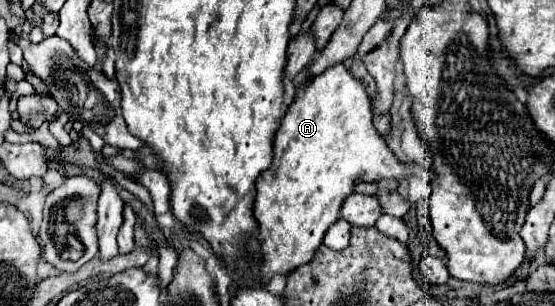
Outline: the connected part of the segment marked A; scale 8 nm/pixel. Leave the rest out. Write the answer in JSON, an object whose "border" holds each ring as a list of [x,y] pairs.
{"border":[[[337,63],[319,75],[303,81],[295,87],[293,103],[287,107],[281,127],[275,135],[275,157],[267,171],[263,171],[255,183],[257,197],[253,215],[259,223],[259,241],[263,251],[261,279],[267,283],[277,273],[289,273],[291,269],[305,265],[315,249],[321,245],[327,229],[339,219],[343,201],[355,191],[357,183],[379,181],[379,179],[401,179],[401,177],[423,177],[431,181],[431,169],[417,163],[401,163],[391,149],[385,145],[383,137],[373,125],[371,99],[365,85],[351,75],[345,63]]]}

